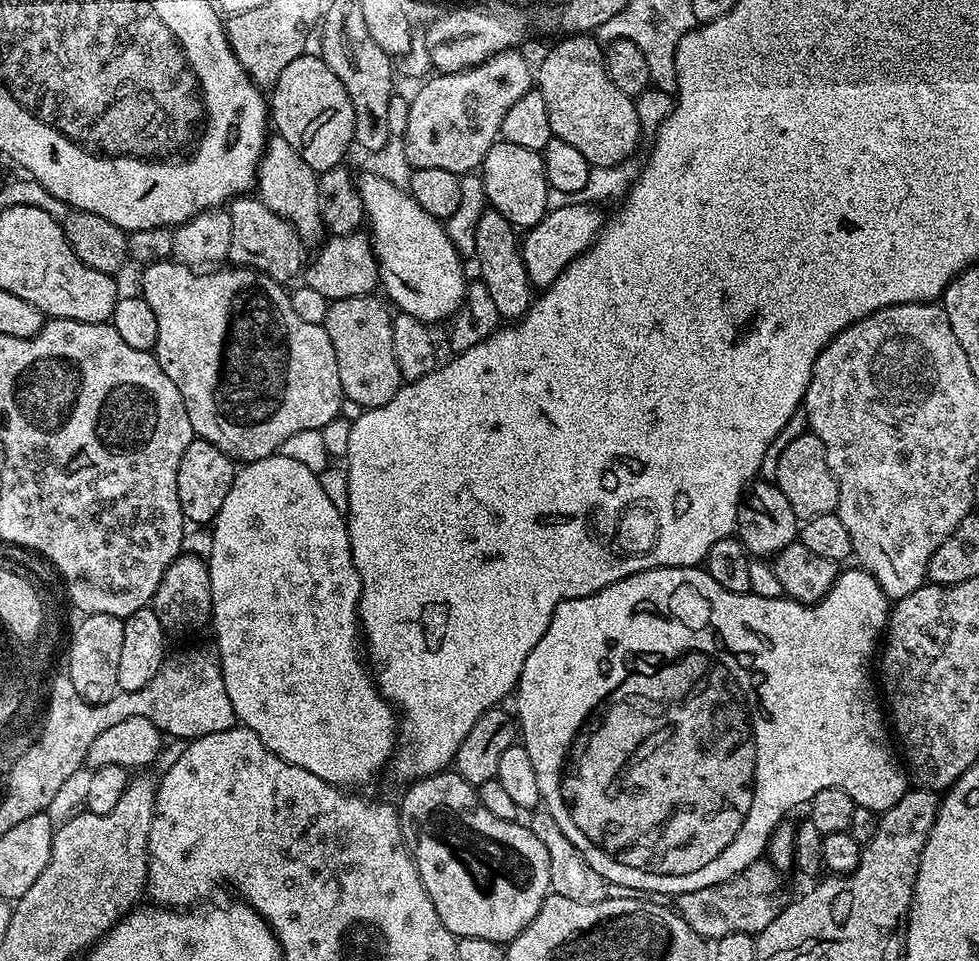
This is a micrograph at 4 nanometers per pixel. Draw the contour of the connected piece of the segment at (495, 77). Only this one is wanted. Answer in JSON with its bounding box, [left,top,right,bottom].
[402,50,534,174]

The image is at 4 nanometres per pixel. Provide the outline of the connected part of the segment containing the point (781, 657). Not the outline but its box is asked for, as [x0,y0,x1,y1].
[514,566,909,898]

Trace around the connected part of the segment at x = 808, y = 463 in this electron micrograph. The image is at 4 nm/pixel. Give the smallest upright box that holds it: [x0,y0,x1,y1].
[774,430,840,522]

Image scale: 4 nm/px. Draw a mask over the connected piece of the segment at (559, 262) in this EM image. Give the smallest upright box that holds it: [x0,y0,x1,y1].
[520,202,602,289]

